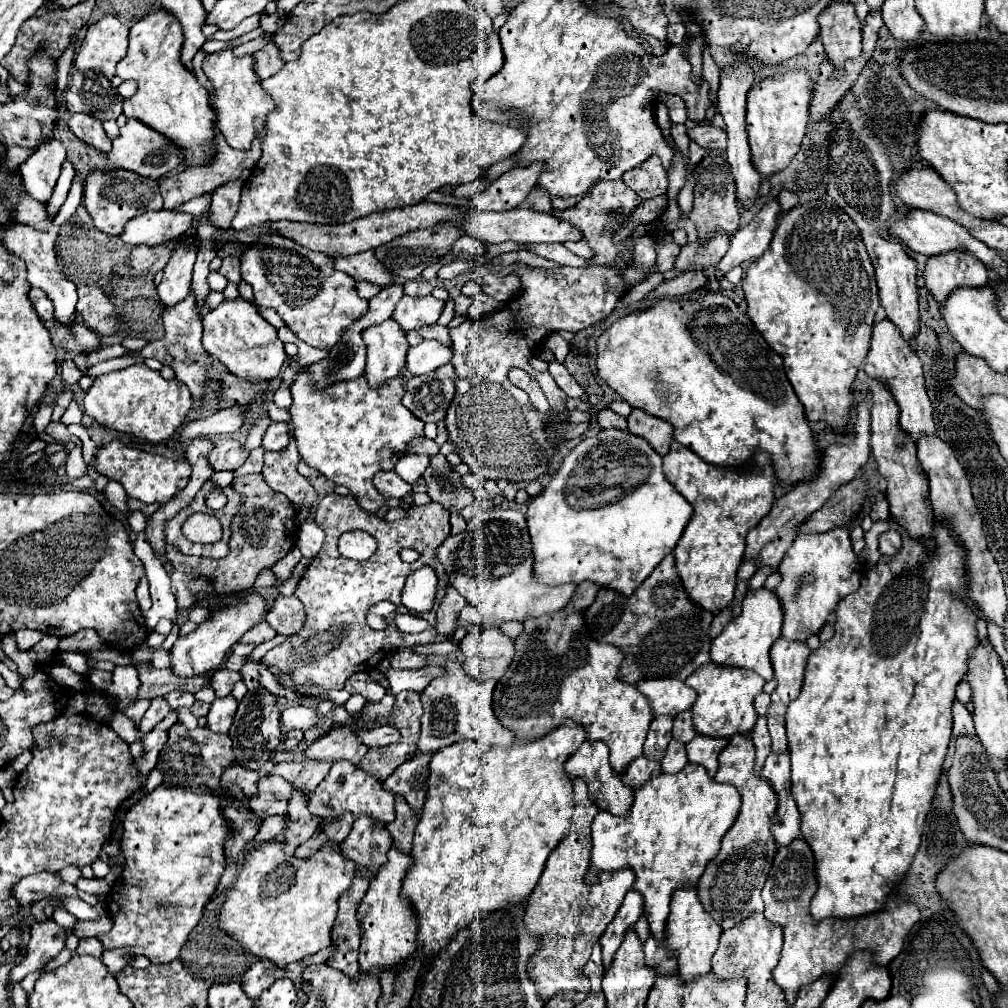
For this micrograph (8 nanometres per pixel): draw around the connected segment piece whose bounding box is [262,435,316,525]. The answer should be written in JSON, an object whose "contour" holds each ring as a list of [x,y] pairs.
{"contour":[[[290,435],[290,443],[282,451],[266,451],[264,453],[264,479],[274,489],[284,493],[296,511],[296,523],[302,525],[308,517],[308,511],[312,509],[316,501],[316,491],[310,485],[310,481],[302,475],[298,475],[296,465],[300,461],[300,453],[296,449],[296,441]]]}

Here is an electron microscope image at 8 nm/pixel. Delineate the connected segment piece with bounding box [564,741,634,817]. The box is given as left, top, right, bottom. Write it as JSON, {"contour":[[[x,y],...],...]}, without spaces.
{"contour":[[[588,741],[582,743],[580,751],[566,761],[564,771],[566,771],[570,781],[574,781],[574,779],[586,781],[588,797],[598,805],[598,809],[604,809],[604,811],[608,811],[612,815],[618,815],[618,817],[626,817],[628,815],[628,811],[632,807],[634,791],[624,787],[622,777],[612,771],[610,761],[608,761],[608,747],[606,747],[606,743],[588,743]]]}

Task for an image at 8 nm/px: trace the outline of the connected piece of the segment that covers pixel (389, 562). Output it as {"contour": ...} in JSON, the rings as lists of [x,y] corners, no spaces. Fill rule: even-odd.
{"contour":[[[330,493],[320,499],[314,511],[314,521],[318,527],[324,529],[326,539],[320,549],[320,553],[312,559],[308,565],[302,581],[296,587],[296,597],[304,603],[306,621],[302,631],[288,637],[282,645],[270,649],[262,663],[268,667],[270,673],[274,673],[278,679],[282,675],[292,675],[292,681],[280,681],[280,685],[288,691],[294,691],[302,699],[328,699],[324,693],[332,689],[344,689],[344,683],[350,675],[358,671],[370,671],[376,667],[384,657],[388,657],[392,651],[400,647],[412,647],[412,645],[426,645],[436,639],[434,631],[434,619],[436,619],[436,607],[442,603],[446,589],[448,589],[448,577],[444,575],[444,567],[436,563],[436,557],[432,551],[450,535],[450,513],[444,511],[438,503],[430,503],[424,507],[410,507],[408,517],[402,521],[380,521],[376,515],[368,515],[366,511],[360,511],[356,499],[350,495],[336,495]],[[362,529],[368,531],[376,541],[378,549],[368,561],[352,561],[344,559],[338,553],[338,537],[346,531]],[[410,547],[420,553],[420,559],[414,563],[404,563],[398,557],[398,551]],[[420,567],[432,567],[438,575],[438,595],[434,609],[430,613],[424,613],[422,618],[430,623],[430,627],[422,633],[404,633],[400,631],[394,622],[394,615],[388,618],[388,629],[374,631],[368,625],[364,625],[366,611],[378,603],[378,601],[392,601],[396,605],[394,614],[409,613],[408,609],[400,603],[400,593],[406,583],[406,577],[420,569]],[[304,687],[314,687],[316,693],[304,691]]]}

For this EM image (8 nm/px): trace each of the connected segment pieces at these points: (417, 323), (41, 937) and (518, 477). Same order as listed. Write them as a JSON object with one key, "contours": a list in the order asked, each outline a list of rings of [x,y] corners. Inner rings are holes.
{"contours":[[[[404,295],[394,313],[392,319],[402,327],[404,333],[412,329],[420,329],[424,325],[432,325],[440,319],[444,309],[444,301],[428,295],[428,297],[408,297]]],[[[46,919],[44,923],[34,921],[30,927],[30,943],[26,949],[26,957],[10,971],[8,985],[12,987],[14,983],[20,983],[28,973],[42,969],[48,961],[58,957],[58,953],[64,949],[64,939],[64,927],[56,925],[52,919]]],[[[602,181],[600,185],[592,187],[592,193],[582,199],[576,207],[570,207],[566,211],[560,213],[560,217],[572,225],[576,225],[584,239],[588,241],[588,245],[596,251],[596,257],[590,259],[592,267],[586,269],[570,269],[570,267],[560,267],[554,271],[544,271],[544,269],[532,269],[528,265],[520,267],[516,273],[522,277],[522,295],[520,299],[510,301],[502,311],[494,313],[494,315],[484,316],[478,320],[466,319],[462,321],[458,327],[450,329],[450,339],[452,339],[452,365],[454,365],[454,373],[456,373],[456,393],[454,399],[448,407],[446,413],[446,429],[448,429],[448,441],[456,445],[458,449],[458,457],[462,459],[462,463],[466,463],[470,467],[472,473],[484,477],[484,479],[492,479],[492,481],[534,481],[542,475],[548,473],[548,463],[554,457],[554,449],[556,449],[556,441],[550,441],[548,429],[552,429],[556,423],[566,423],[570,411],[566,409],[566,393],[554,383],[552,375],[540,373],[532,369],[529,365],[530,357],[534,353],[534,347],[552,331],[572,331],[578,333],[602,319],[606,319],[612,309],[618,305],[618,301],[622,299],[622,295],[626,293],[626,281],[624,281],[624,269],[614,269],[608,267],[610,261],[614,261],[618,257],[616,251],[620,251],[624,247],[624,243],[620,243],[618,247],[612,243],[614,233],[622,227],[616,221],[612,221],[608,217],[608,213],[616,211],[622,213],[624,217],[630,217],[630,213],[640,205],[640,197],[636,193],[632,193],[632,189],[622,181]],[[510,367],[520,367],[524,371],[528,371],[532,377],[538,379],[542,391],[546,393],[552,413],[544,415],[540,411],[536,411],[530,405],[528,395],[514,387],[506,375]]]]}

